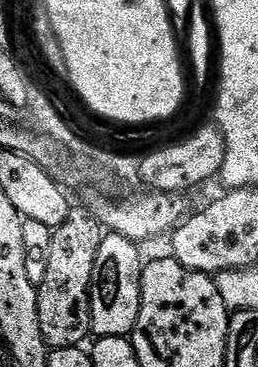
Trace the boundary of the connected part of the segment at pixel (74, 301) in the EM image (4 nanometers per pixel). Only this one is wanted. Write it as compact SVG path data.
M71 208L68 219L52 232L52 251L48 255L48 271L44 283L37 286L40 331L51 350L72 349L91 336L90 284L94 282L96 251L104 236L104 227L96 219L93 208Z

